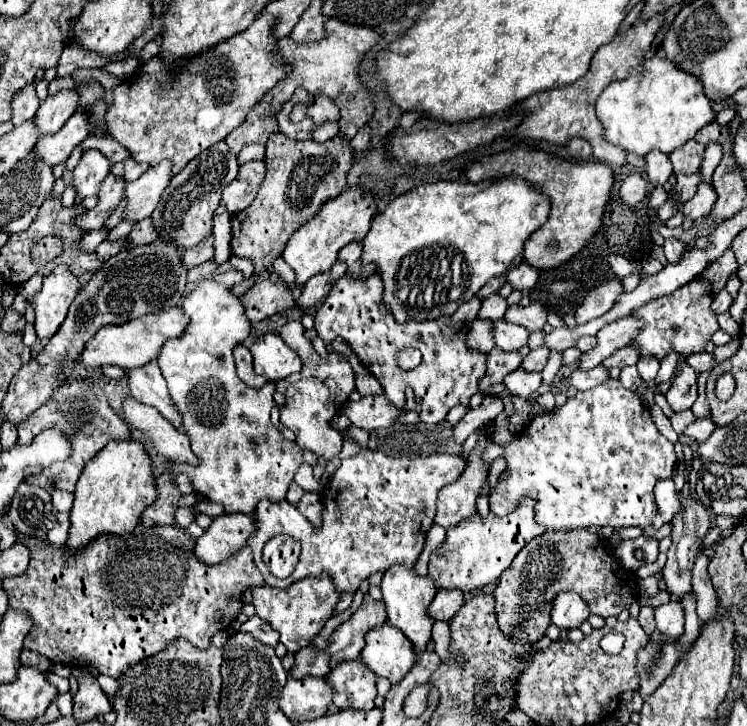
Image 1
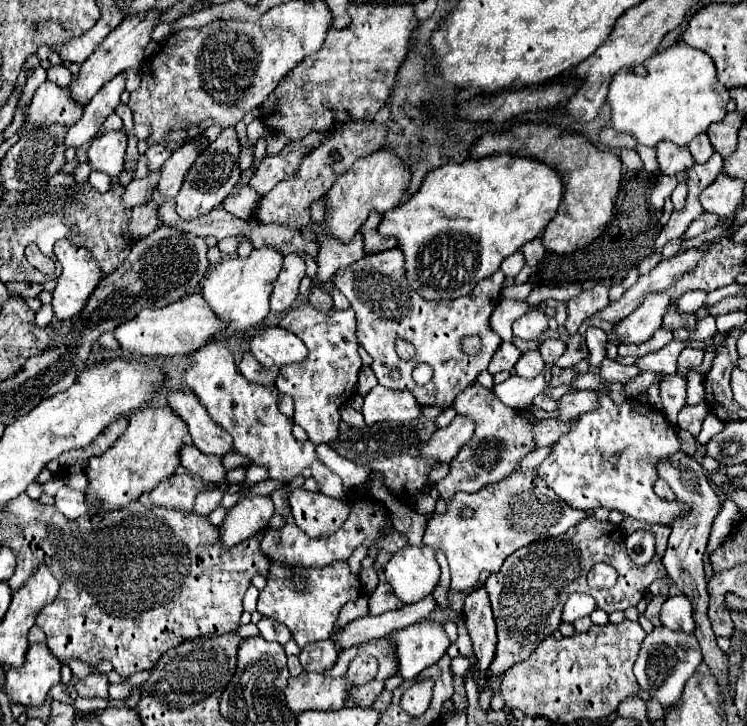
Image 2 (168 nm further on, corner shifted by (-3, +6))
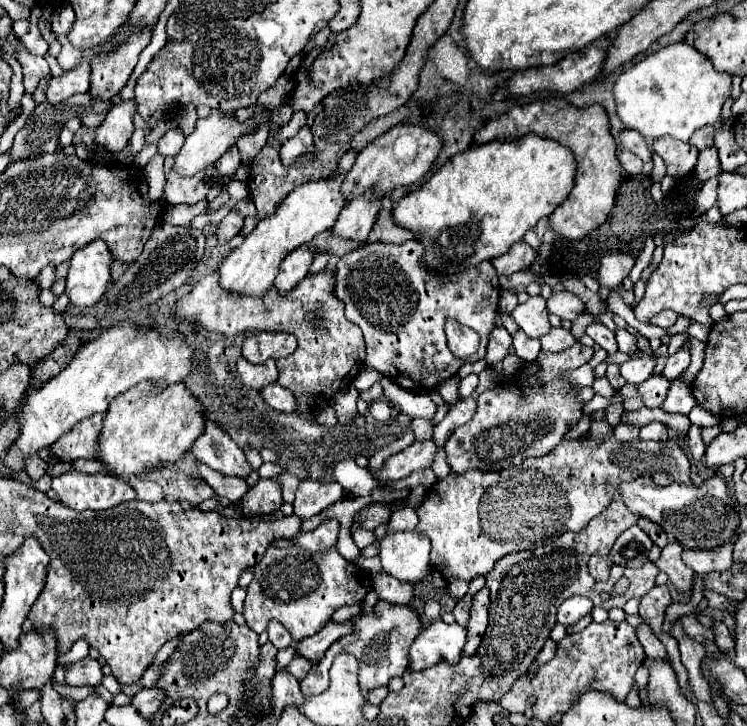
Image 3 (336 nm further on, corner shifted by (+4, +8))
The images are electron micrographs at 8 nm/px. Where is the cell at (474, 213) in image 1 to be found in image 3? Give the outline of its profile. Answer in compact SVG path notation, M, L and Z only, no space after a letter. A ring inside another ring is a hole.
M526 134L512 142L494 140L452 156L416 192L410 192L394 204L392 218L398 222L398 226L418 234L418 242L424 248L422 266L442 278L458 276L484 260L506 254L512 244L520 242L524 234L538 224L540 218L550 216L552 210L570 194L574 186L574 174L576 162L572 152L554 140L546 140L536 134Z

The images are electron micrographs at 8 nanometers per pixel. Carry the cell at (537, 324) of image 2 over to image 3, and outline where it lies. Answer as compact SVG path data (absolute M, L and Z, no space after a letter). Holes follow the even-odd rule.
M542 296L528 298L528 302L518 304L512 314L514 322L518 328L530 336L530 338L540 338L550 332L550 322L548 322L548 310L546 310L546 300Z

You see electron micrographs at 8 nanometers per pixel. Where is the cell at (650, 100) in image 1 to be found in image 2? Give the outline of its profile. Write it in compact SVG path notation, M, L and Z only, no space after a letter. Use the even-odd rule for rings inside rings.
M677 42L645 60L643 68L645 74L623 68L613 76L609 86L611 126L633 134L639 144L657 146L659 142L669 140L677 146L687 146L713 122L721 122L725 118L725 106L731 100L729 90L719 84L715 64L705 52L691 48L685 42Z

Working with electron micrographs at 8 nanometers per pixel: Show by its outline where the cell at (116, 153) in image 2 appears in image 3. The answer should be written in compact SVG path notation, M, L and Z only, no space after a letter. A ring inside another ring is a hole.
M122 102L118 106L112 106L106 114L106 120L96 130L94 144L96 148L104 148L106 152L120 152L124 146L128 146L128 140L134 132L132 114L136 112L134 102Z

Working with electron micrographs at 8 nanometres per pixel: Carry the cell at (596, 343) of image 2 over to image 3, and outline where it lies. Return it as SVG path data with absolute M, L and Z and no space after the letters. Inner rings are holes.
M590 324L588 330L586 330L586 334L588 334L602 350L606 350L608 354L614 354L614 352L618 350L616 340L614 340L614 332L608 330L604 324Z

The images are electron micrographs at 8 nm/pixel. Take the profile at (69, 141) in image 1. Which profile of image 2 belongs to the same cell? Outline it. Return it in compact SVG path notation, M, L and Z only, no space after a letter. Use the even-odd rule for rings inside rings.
M117 74L113 80L109 80L101 90L91 98L91 102L83 108L83 116L75 126L67 128L65 146L81 146L89 140L93 140L105 122L105 118L117 108L121 102L121 94L125 90L125 74Z

